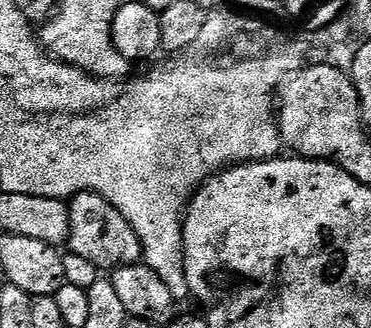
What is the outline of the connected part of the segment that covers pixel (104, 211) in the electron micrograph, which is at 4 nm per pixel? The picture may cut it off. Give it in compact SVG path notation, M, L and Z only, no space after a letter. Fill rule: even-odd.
M82 191L69 200L70 237L68 240L69 254L85 257L98 267L99 272L110 273L116 267L127 267L133 263L142 263L144 256L140 237L136 237L136 229L124 221L120 209L109 203L100 193Z

